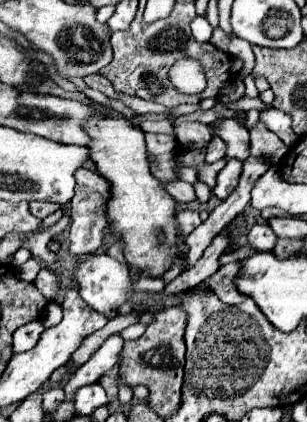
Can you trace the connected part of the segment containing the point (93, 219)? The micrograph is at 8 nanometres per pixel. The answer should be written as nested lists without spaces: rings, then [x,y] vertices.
[[[78,168],[74,178],[76,178],[76,194],[70,200],[72,226],[70,226],[70,246],[68,246],[68,252],[74,258],[78,258],[78,256],[94,254],[100,248],[100,244],[102,244],[102,236],[104,236],[106,226],[108,226],[108,220],[106,220],[108,182],[104,182],[104,178],[100,178],[96,172],[92,172],[88,168]]]

